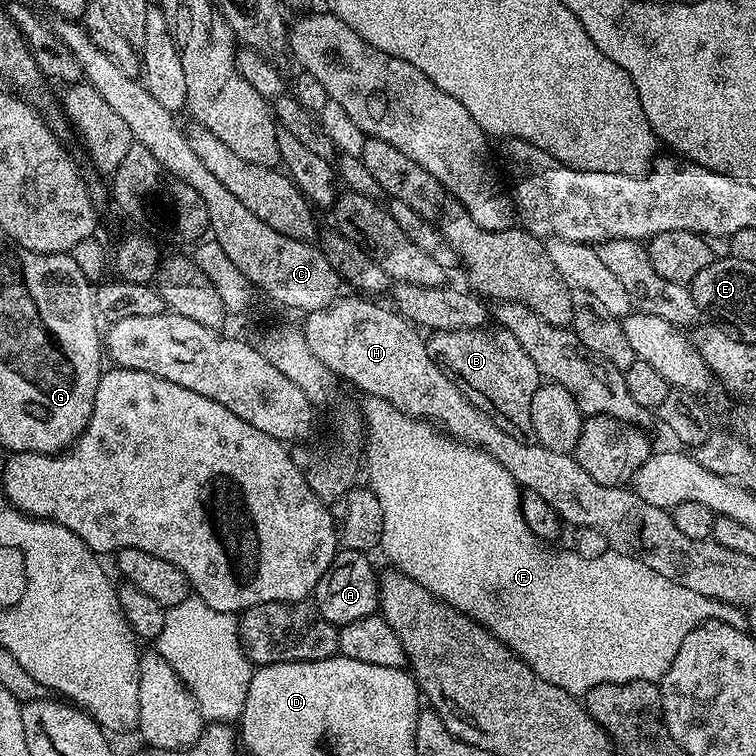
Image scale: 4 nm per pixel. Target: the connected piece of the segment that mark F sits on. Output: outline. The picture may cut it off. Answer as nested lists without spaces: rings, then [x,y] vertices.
[[[369,396],[363,402],[365,404],[362,404],[362,415],[368,441],[364,444],[362,464],[366,469],[366,476],[368,472],[367,487],[372,489],[374,498],[378,498],[378,506],[382,506],[382,538],[379,547],[384,548],[385,554],[388,555],[387,563],[402,574],[414,578],[418,586],[426,586],[426,590],[430,590],[442,602],[454,606],[462,614],[476,620],[487,632],[493,632],[513,654],[522,657],[539,676],[546,678],[546,682],[573,694],[586,693],[594,686],[621,684],[631,680],[659,682],[666,674],[666,670],[670,670],[670,662],[674,662],[674,654],[678,654],[690,630],[708,623],[709,620],[731,621],[732,615],[738,612],[737,605],[715,600],[706,594],[698,594],[695,590],[686,590],[686,586],[678,586],[678,582],[662,578],[662,574],[650,570],[650,566],[621,552],[604,550],[601,556],[579,556],[576,552],[547,552],[544,549],[547,547],[542,546],[541,541],[537,540],[535,534],[526,526],[526,518],[522,518],[520,509],[522,489],[510,474],[510,470],[502,466],[502,462],[486,454],[481,448],[453,440],[451,436],[441,432],[435,424],[408,416],[382,398]]]

